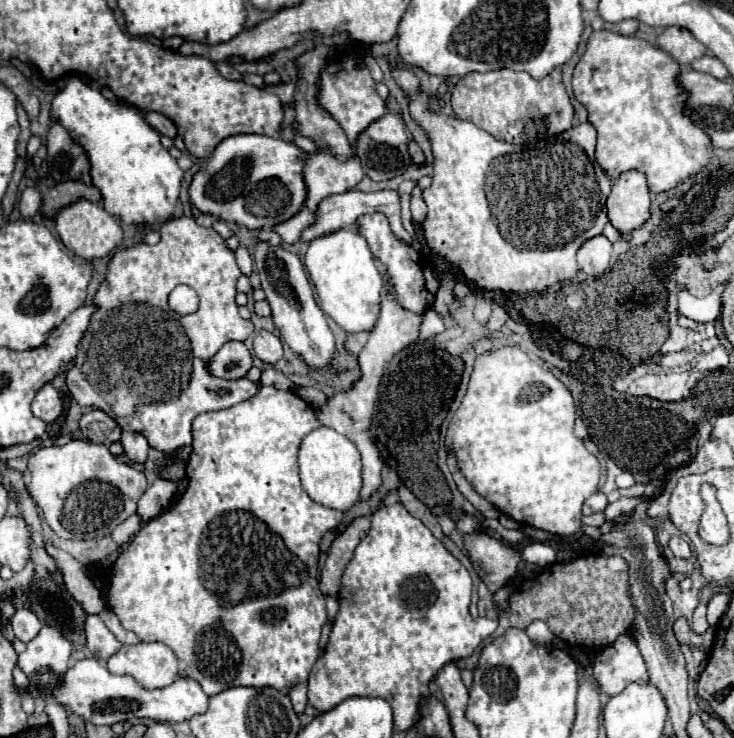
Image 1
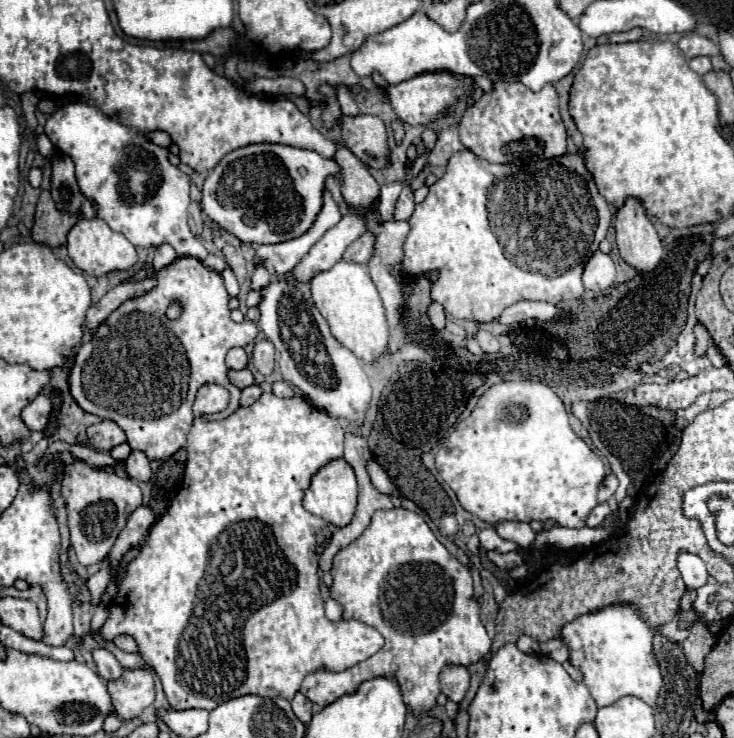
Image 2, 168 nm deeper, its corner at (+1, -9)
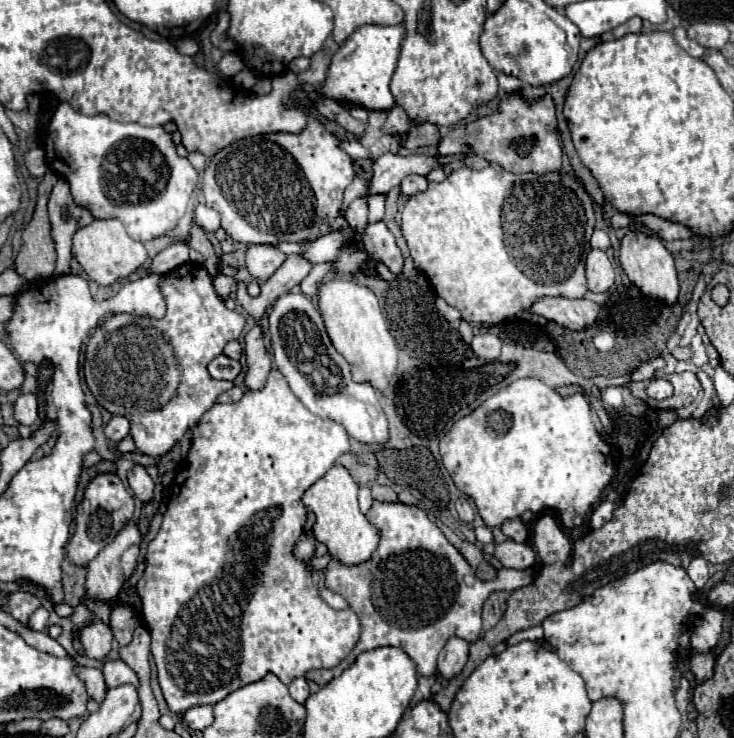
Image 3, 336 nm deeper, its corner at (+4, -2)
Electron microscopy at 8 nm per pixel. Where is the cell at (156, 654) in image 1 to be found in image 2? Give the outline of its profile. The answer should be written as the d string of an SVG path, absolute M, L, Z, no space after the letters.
M124 670L120 680L108 682L108 694L122 722L134 720L154 702L154 680L148 670Z

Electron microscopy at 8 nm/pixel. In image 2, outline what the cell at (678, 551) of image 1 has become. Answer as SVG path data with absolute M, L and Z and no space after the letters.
M682 552L678 556L678 570L686 582L688 588L700 588L706 584L706 578L708 578L708 572L706 572L706 564L696 556L696 554L688 554L688 552Z

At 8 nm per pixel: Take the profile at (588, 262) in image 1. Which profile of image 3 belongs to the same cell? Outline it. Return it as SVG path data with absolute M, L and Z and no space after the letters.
M591 249L591 253L587 255L585 267L587 267L589 291L607 291L613 285L615 271L613 271L613 265L611 265L609 257L605 255L605 251Z

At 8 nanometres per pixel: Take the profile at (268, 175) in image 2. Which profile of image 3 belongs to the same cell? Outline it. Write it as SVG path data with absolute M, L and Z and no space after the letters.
M309 119L309 125L299 135L293 133L269 133L247 137L221 149L205 167L203 195L207 207L221 213L221 227L227 235L245 245L253 243L281 243L317 239L333 229L347 227L345 217L339 213L343 191L355 179L351 157L339 149L339 141L317 119Z

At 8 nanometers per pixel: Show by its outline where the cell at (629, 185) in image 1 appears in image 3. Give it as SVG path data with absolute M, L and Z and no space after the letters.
M627 231L625 237L621 239L621 249L619 249L619 259L623 265L623 271L627 277L649 297L663 299L665 303L675 303L679 295L679 281L677 281L677 271L673 263L673 255L665 249L659 237L651 237L643 231Z

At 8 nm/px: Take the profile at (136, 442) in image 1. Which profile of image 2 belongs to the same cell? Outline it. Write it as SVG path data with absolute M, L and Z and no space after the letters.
M134 450L124 464L126 464L126 472L128 472L130 478L134 478L134 480L138 480L138 482L148 482L148 480L152 478L150 462L148 462L148 458L146 458L144 452Z

